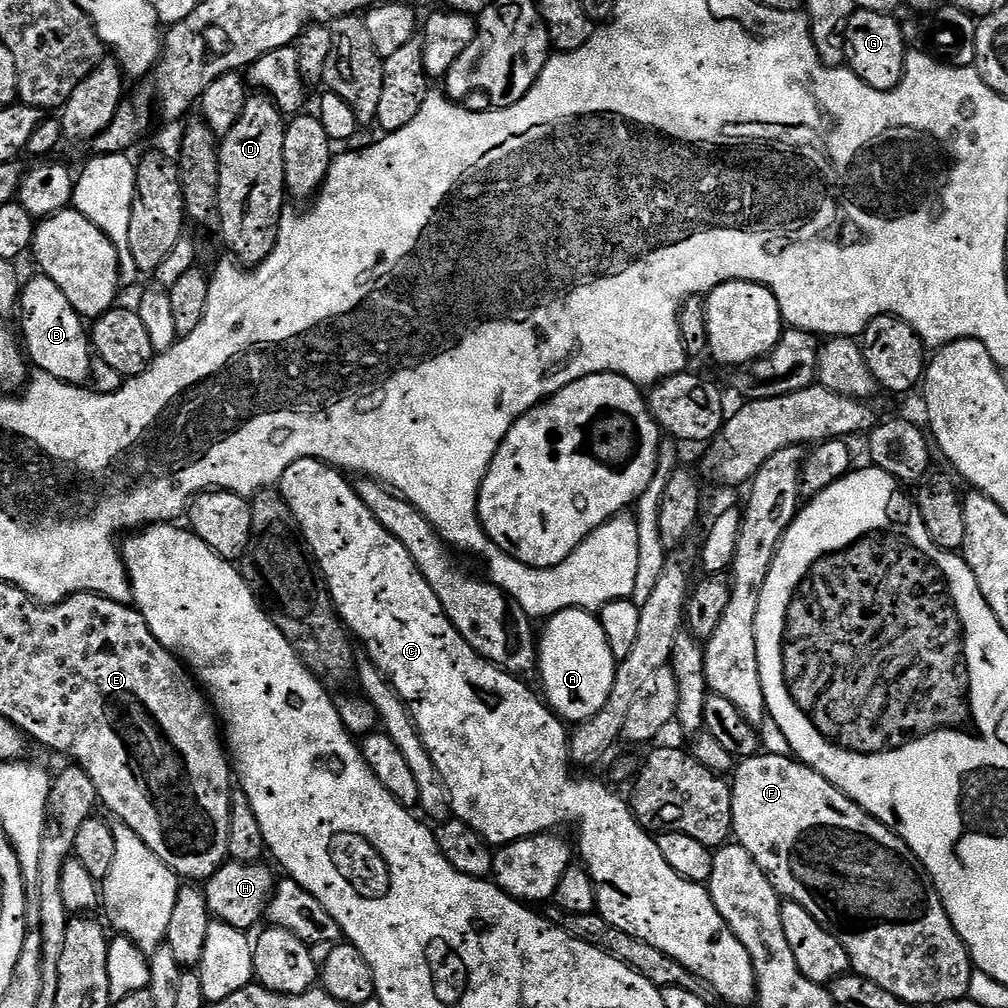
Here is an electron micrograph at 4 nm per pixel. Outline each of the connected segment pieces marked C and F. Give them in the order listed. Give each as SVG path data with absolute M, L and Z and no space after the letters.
M296 460L286 470L286 474L282 474L278 491L290 506L290 510L294 514L306 542L312 548L314 558L320 564L324 580L328 584L328 593L332 596L332 603L336 606L337 614L344 621L344 627L359 643L360 640L364 643L363 651L376 664L377 670L392 684L393 690L403 700L405 707L408 708L408 712L416 724L416 730L421 736L430 758L433 759L434 766L437 767L444 788L448 792L451 815L455 819L466 822L466 826L473 828L486 843L493 846L513 844L515 840L525 840L528 836L548 834L553 830L560 830L563 824L576 824L577 832L574 844L578 849L579 859L580 856L584 859L581 860L583 867L587 868L596 887L596 911L600 913L600 916L606 918L606 922L610 922L610 926L618 926L618 930L626 930L626 934L630 934L634 938L662 950L662 954L670 954L670 958L674 958L679 964L686 966L688 972L697 976L699 980L703 980L712 989L713 993L717 997L721 996L726 1003L753 1003L756 1000L756 975L750 962L750 954L746 954L746 946L742 946L742 942L738 942L734 930L730 930L730 926L722 918L722 914L718 914L718 906L714 906L707 887L703 884L683 880L669 866L666 858L662 858L662 850L658 850L653 833L647 832L637 822L632 814L629 801L625 797L623 800L618 793L611 792L600 780L575 780L572 777L574 765L568 755L570 732L565 721L561 720L537 693L536 697L524 685L525 681L521 677L513 676L511 672L505 672L497 664L491 664L490 661L481 658L462 638L462 634L458 634L458 630L442 610L442 602L438 602L438 594L434 594L434 590L430 590L430 582L426 582L426 578L422 578L418 566L414 566L414 558L410 558L406 546L402 546L402 542L398 542L398 538L394 538L394 534L386 531L378 522L378 518L374 518L374 514L364 505L362 498L356 493L353 481L341 469L333 468L332 465L325 464L323 460Z
M783 754L784 756L764 755L743 757L735 765L734 775L730 780L732 830L735 843L741 844L752 855L754 862L758 862L758 866L768 875L770 882L784 900L793 900L798 902L798 906L806 906L806 910L810 910L810 914L814 914L814 918L818 918L818 922L822 922L822 926L827 932L835 934L850 958L851 971L855 975L870 978L870 982L878 982L878 986L882 986L882 990L890 990L890 994L894 994L894 998L898 998L910 1006L916 1006L916 1004L943 1006L946 1002L965 999L974 971L972 956L960 935L954 930L948 912L944 909L944 904L936 893L936 888L928 878L928 873L921 867L919 858L908 849L906 842L902 842L902 838L897 836L892 829L887 828L882 821L875 820L869 812L862 810L862 806L858 806L846 794L842 794L842 790L835 788L826 778L822 778L822 774L818 774L810 766L801 764L799 760L788 754Z

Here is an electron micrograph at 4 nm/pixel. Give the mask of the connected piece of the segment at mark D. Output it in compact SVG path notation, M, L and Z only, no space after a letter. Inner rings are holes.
M263 94L249 95L242 110L242 118L234 122L230 134L220 141L220 185L218 186L218 210L220 211L219 235L224 235L224 244L229 253L245 266L262 263L274 250L280 219L286 215L284 200L284 167L282 166L282 138L286 117L278 110L272 99Z

